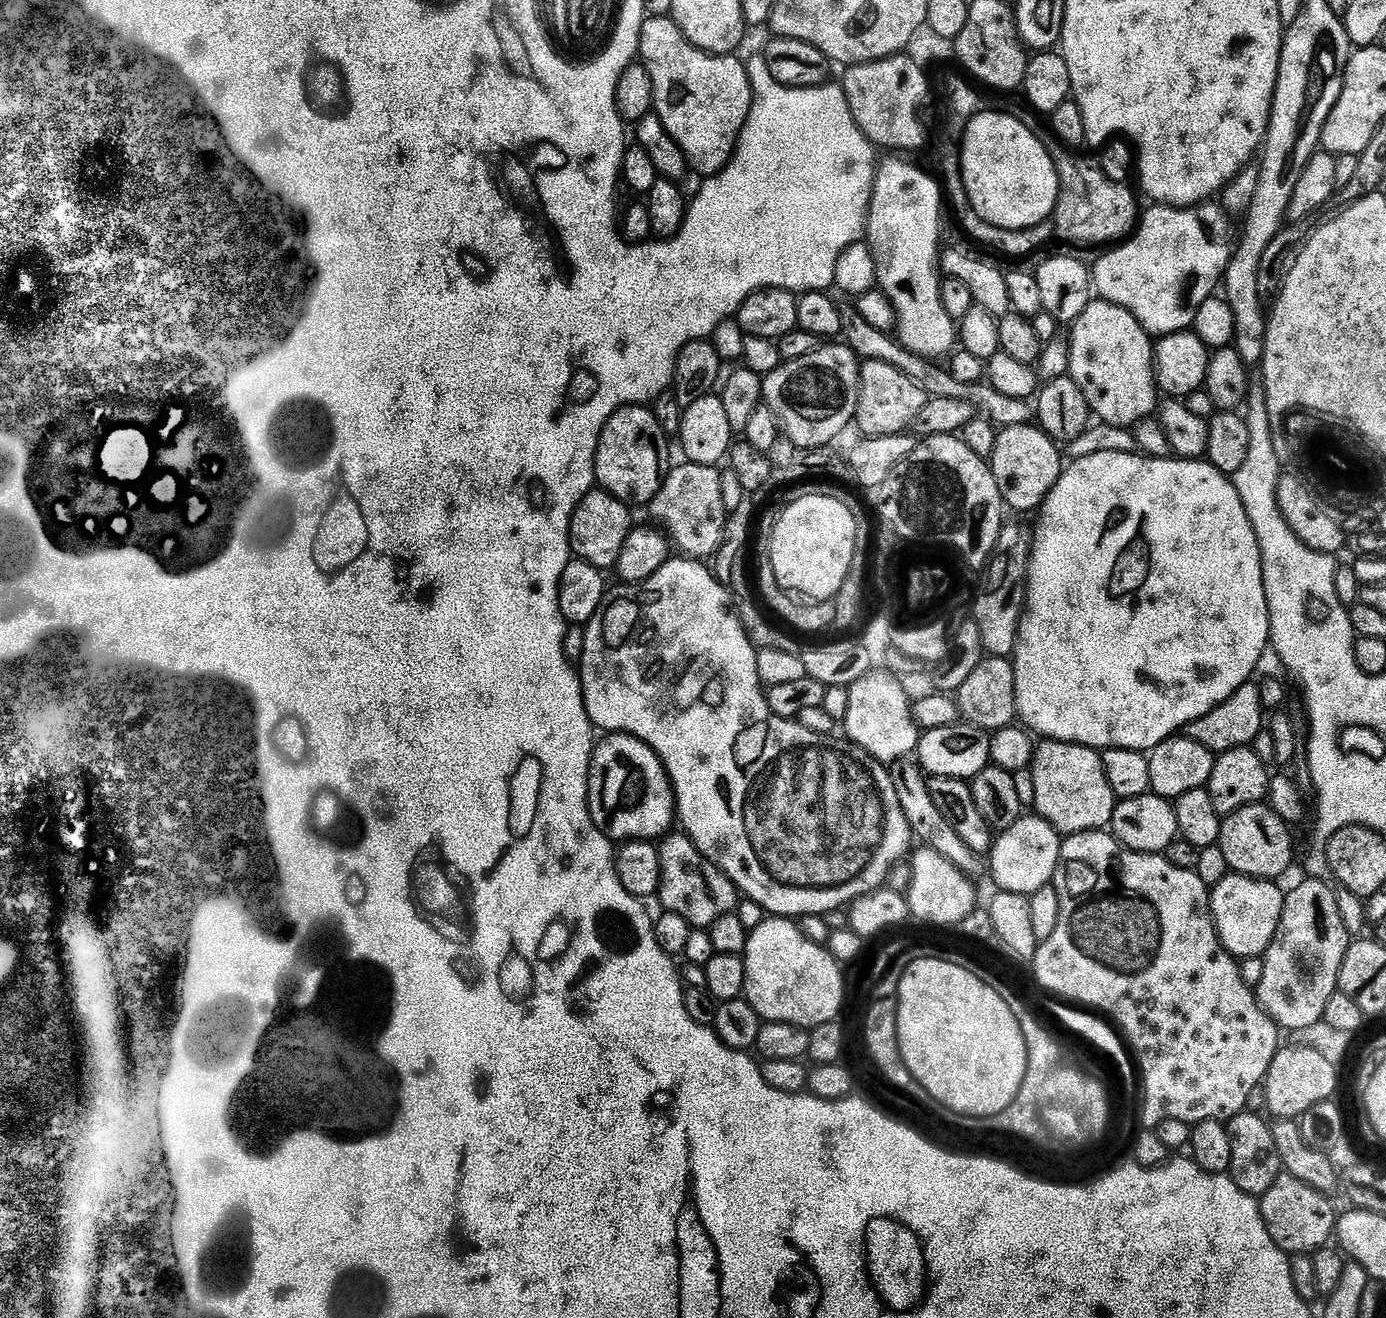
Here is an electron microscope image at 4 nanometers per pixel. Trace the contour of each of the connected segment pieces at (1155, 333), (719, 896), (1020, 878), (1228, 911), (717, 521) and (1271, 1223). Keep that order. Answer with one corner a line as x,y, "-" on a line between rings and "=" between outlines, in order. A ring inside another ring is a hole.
1152,206
1152,209
1150,209
1145,216
1143,213
1143,215
1139,217
1138,227
1131,233
1130,238
1125,239
1119,246
1108,250
1113,250
1113,252
1106,253
1096,265
1093,263
1090,268
1095,295
1101,300
1108,300
1110,304
1122,306
1143,326
1145,332
1156,338
1172,336
1176,332
1191,329
1193,325
1195,325
1198,306
1202,306
1202,302
1206,302
1209,296
1217,291
1216,283
1221,283
1222,277
1225,275
1226,269
1230,263
1230,248
1228,252
1226,245
1219,244
1218,241
1212,240
1211,234
1208,233
1207,226
1204,225
1203,218
1196,212
1199,211
1186,208
1173,208
1171,206
=
669,834
663,837
662,843
659,845
661,878
660,887
658,889
658,900
661,900
663,911
682,913
687,918
688,923
696,930
708,930
714,922
718,922
718,918
722,918
726,914
736,912
738,906
736,903
742,900
741,893
736,887
736,883
729,878
726,873
718,867
709,856
700,852
696,843
686,834
=
1039,814
1021,815
1014,826
1003,829
995,837
990,859
992,859
992,880
1003,892
1032,896
1038,890
1049,887
1060,866
1061,833
1049,820
=
1228,874
1220,884
1211,889
1212,921
1216,923
1220,943
1231,956
1263,956
1268,951
1282,918
1285,893
1282,888
1280,892
1280,886
1271,880
=
683,462
676,469
669,471
664,478
664,484
650,508
658,519
664,520
667,531
675,540
681,553
692,558
708,558
719,549
724,542
724,525
728,523
730,508
728,505
720,508
723,498
722,482
716,484
716,476
721,473
719,467
708,472
710,464
693,464
-
709,555
709,556
708,556
-
708,556
708,557
704,557
=
1282,1174
1278,1182
1274,1182
1274,1186
1270,1186
1270,1190
1266,1190
1266,1194
1259,1197
1258,1203
1262,1218
1266,1222
1266,1230
1270,1230
1270,1238
1274,1238
1274,1242
1282,1251
1289,1254
1311,1254
1325,1247
1331,1241
1328,1239
1333,1239
1336,1231
1338,1212
1332,1209
1332,1204
1328,1200
1331,1199
1325,1193
1314,1190
1306,1182

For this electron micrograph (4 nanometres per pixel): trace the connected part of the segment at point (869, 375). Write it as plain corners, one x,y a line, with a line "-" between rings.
869,360
862,368
860,383
860,408
856,412
855,423
860,424
863,435
868,438
878,436
899,436
907,433
922,414
922,408
930,399
910,377
886,362

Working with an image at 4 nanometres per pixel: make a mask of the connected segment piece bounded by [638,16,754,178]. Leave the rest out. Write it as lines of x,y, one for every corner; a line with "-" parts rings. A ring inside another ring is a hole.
648,16
647,19
640,24
640,50
639,59
642,61
644,68
650,70
650,78
654,78
654,98
656,106
655,115
662,118
662,124
666,126
666,130
670,130
670,134
676,139
678,144
682,146
682,150
688,158
688,162
693,173
701,172
701,177
707,178
715,176
717,172
722,171
733,158
737,144
740,142
740,132
744,129
744,123
748,121
748,115
752,109
752,79
748,77
748,70
743,59
739,60
736,54
713,54
704,52
701,48
695,48
689,40
684,37
682,30
677,26
675,20
668,16

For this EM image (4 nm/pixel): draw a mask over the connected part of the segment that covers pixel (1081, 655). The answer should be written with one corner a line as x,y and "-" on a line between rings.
1092,452
1074,461
1069,468
1067,465
1040,505
1035,517
1036,536
1034,532
1030,540
1032,554
1028,562
1028,594
1016,635
1012,669
1019,719
1024,719
1023,723
1037,737
1064,740
1068,744
1085,744
1097,750
1129,748
1147,753
1157,748
1163,740
1171,740
1181,730
1187,729
1190,722
1210,714
1210,710
1226,702
1234,690
1249,683
1264,651
1269,651
1270,633
1260,547
1250,520
1246,518
1242,500
1238,498
1235,483
1203,459
1154,460
1132,452

